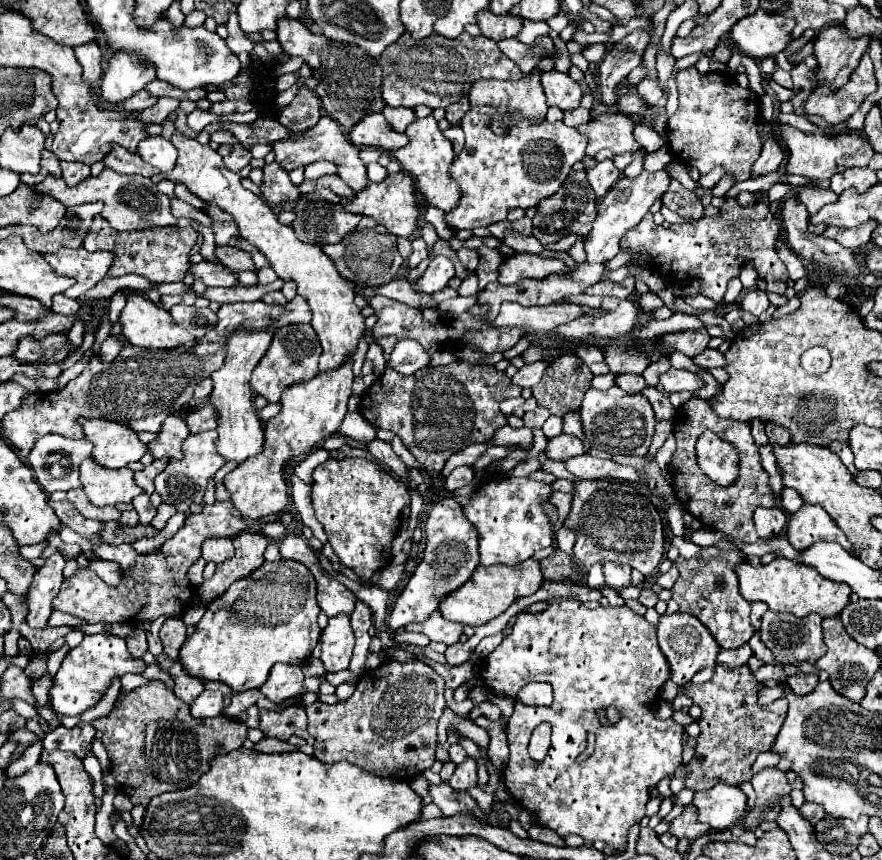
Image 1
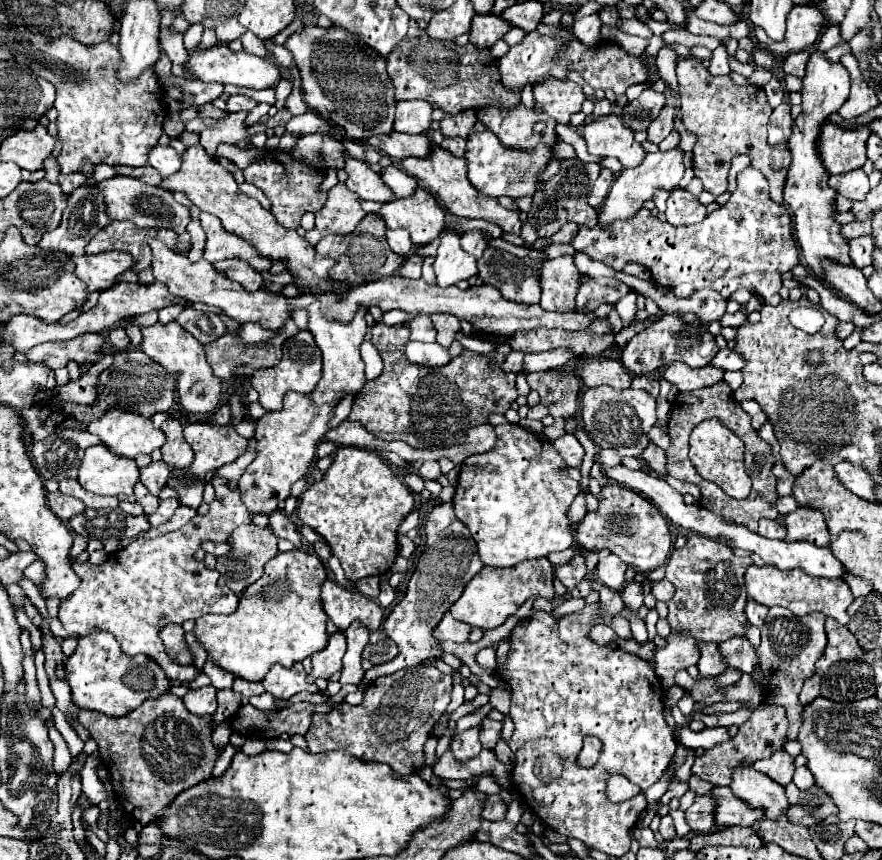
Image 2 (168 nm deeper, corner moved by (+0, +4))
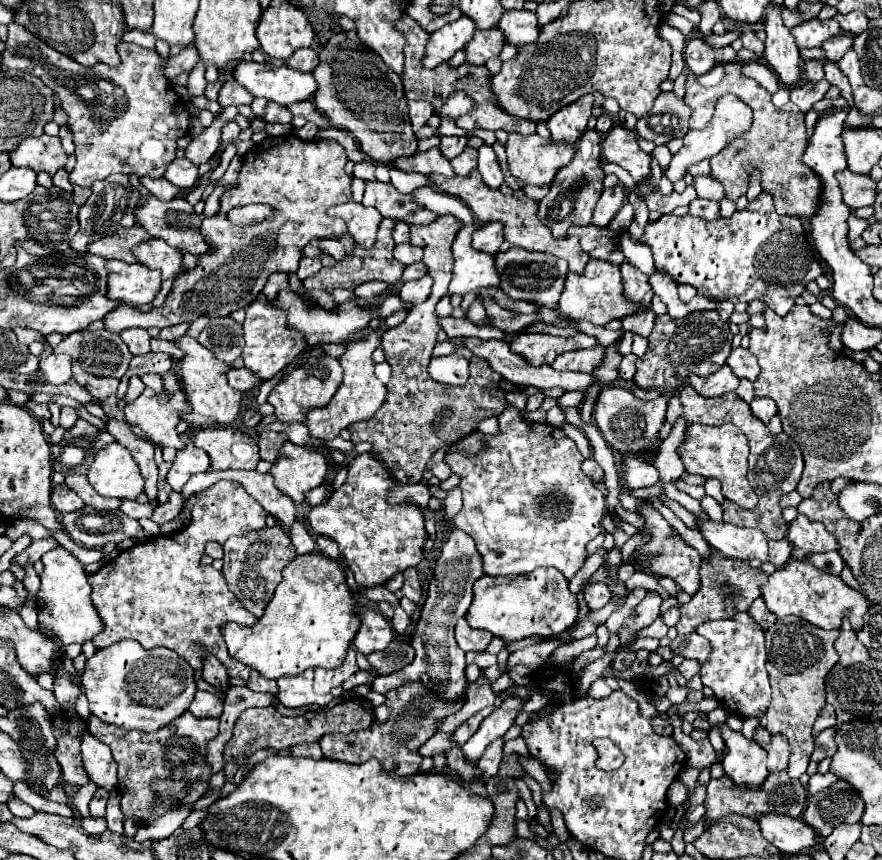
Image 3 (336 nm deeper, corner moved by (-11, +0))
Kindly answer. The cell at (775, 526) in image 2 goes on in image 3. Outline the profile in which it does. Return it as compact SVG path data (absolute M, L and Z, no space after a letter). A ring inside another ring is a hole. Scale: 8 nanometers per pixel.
M782 538L782 540L770 540L768 546L770 546L770 562L776 564L776 568L782 568L792 552L792 542L788 538Z

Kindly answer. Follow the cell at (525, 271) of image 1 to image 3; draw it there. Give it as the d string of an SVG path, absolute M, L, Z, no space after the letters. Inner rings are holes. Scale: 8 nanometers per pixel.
M590 260L584 268L582 274L570 272L564 282L564 290L556 308L560 314L572 318L572 320L588 320L592 324L604 326L614 318L624 318L628 314L634 314L638 306L630 304L624 300L622 294L622 278L620 278L620 268L604 262L604 260Z

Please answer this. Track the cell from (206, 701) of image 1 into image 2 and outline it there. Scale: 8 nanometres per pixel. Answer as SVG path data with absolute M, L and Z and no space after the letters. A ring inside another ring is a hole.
M203 686L197 690L189 688L187 694L183 696L185 708L197 716L205 716L205 714L211 716L211 714L215 714L215 708L217 708L215 694L217 694L217 690L213 686Z

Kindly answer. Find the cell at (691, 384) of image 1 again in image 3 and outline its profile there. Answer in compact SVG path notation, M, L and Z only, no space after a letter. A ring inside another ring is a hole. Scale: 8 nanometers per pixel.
M722 366L716 374L712 374L708 378L700 378L696 374L690 374L688 384L696 392L700 392L702 396L722 396L726 392L736 390L740 384L740 378L728 366Z

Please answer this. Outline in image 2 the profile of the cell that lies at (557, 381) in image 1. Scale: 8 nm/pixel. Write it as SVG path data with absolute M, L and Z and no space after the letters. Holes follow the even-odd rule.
M533 372L527 374L527 382L533 390L539 392L541 404L555 418L552 426L543 428L543 435L553 442L565 434L565 422L577 412L577 394L581 382L577 374L549 374L549 372Z

